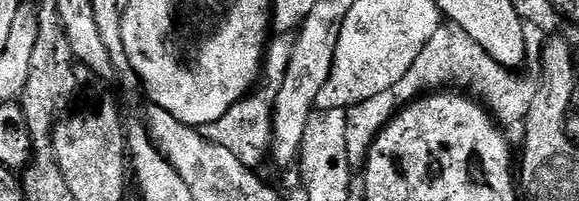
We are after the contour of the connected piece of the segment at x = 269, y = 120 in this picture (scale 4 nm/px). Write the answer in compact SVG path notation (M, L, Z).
M293 32L279 34L271 40L266 52L260 84L241 101L237 101L224 115L220 115L220 119L201 126L200 132L204 139L232 151L232 155L236 155L236 159L240 159L240 163L245 165L258 167L262 160L267 160L271 152L271 141L274 138L274 104L295 43L296 37Z

